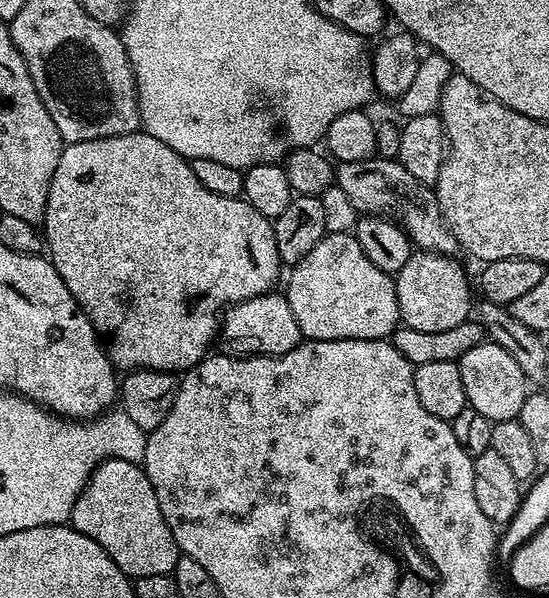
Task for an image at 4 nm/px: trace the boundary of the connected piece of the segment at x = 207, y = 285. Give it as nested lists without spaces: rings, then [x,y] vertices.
[[[138,131],[103,139],[75,141],[62,148],[59,167],[55,167],[47,195],[43,241],[47,246],[47,260],[53,264],[55,271],[59,271],[59,279],[63,279],[67,291],[71,291],[71,295],[77,300],[77,306],[85,312],[94,329],[107,342],[109,359],[114,366],[121,371],[161,369],[164,373],[176,374],[177,369],[188,371],[205,360],[210,352],[209,344],[212,341],[214,344],[218,336],[219,318],[224,310],[240,301],[270,292],[276,286],[273,284],[281,270],[283,273],[283,264],[279,251],[276,250],[273,224],[270,218],[259,215],[259,211],[255,211],[255,207],[251,207],[241,197],[215,195],[215,191],[207,191],[207,187],[203,187],[203,183],[195,179],[193,166],[186,158],[167,147],[167,143],[155,139],[147,132]]]

